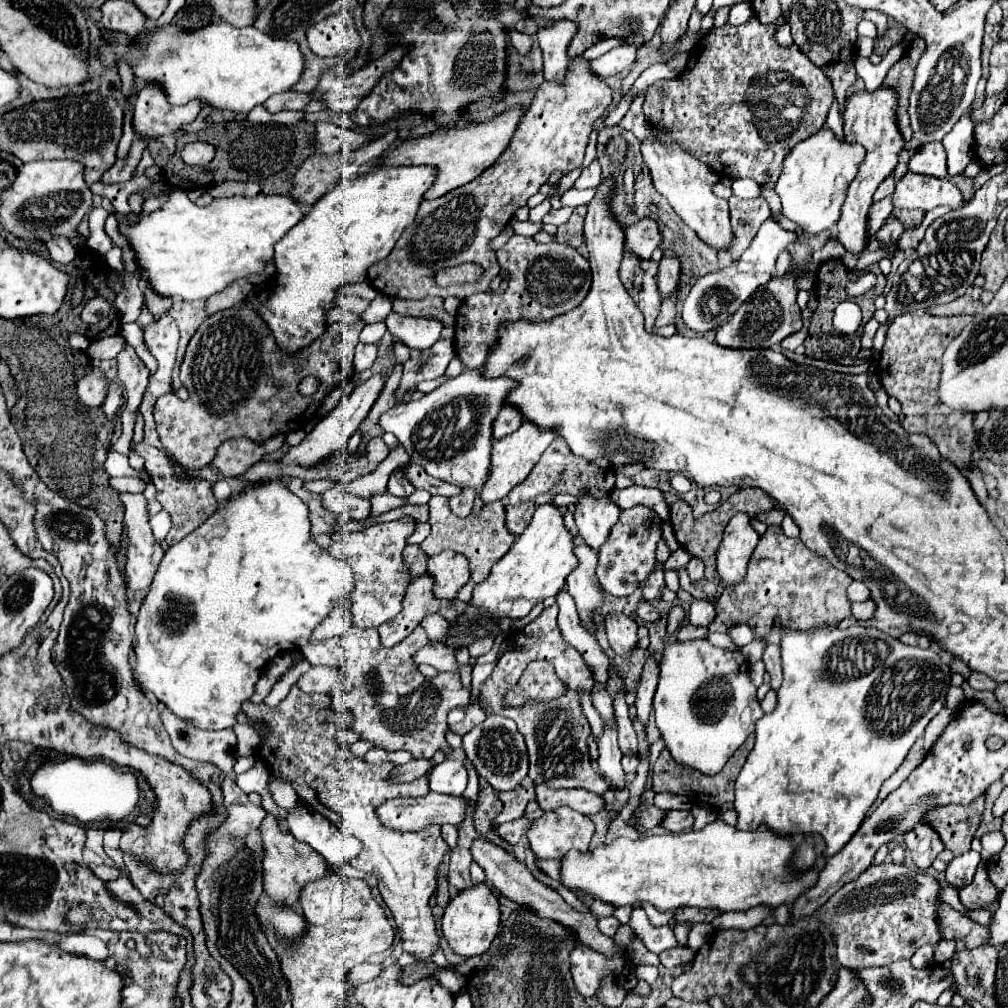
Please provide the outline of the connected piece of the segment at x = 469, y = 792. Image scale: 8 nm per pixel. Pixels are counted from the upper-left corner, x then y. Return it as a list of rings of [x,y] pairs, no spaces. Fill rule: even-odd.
[[[467,758],[464,759],[465,767],[467,767],[468,770],[468,784],[467,788],[463,793],[463,797],[466,798],[471,805],[474,805],[476,803],[476,799],[479,793],[479,776],[473,767],[471,761],[469,761]]]

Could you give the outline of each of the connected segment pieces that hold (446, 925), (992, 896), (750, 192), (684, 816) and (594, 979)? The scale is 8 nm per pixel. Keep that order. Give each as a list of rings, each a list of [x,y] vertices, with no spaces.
[[[485,883],[473,885],[471,889],[461,891],[457,897],[453,897],[445,909],[443,921],[441,921],[441,931],[449,943],[449,947],[463,957],[473,957],[473,955],[483,955],[491,941],[499,935],[499,917],[501,917],[501,905],[489,891]]]
[[[983,863],[979,865],[975,873],[973,883],[959,891],[959,899],[967,909],[985,909],[985,907],[991,907],[999,899],[999,891],[987,879],[987,871]]]
[[[750,178],[735,179],[732,191],[741,199],[752,199],[761,195],[761,187]]]
[[[667,811],[661,821],[661,827],[665,827],[667,831],[673,831],[673,833],[691,829],[691,825],[693,825],[691,811]]]
[[[578,945],[571,952],[571,975],[577,991],[585,999],[595,997],[595,993],[601,987],[601,979],[605,975],[617,975],[621,967],[623,967],[621,957],[607,959],[605,955],[582,945]]]

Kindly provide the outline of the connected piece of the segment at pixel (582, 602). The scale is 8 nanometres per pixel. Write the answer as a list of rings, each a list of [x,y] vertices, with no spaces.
[[[579,545],[579,547],[575,547],[575,555],[579,559],[579,565],[567,577],[567,591],[575,599],[583,627],[589,629],[591,635],[595,635],[595,627],[591,623],[591,613],[597,605],[603,603],[603,589],[595,575],[597,553],[593,553],[591,547],[587,547],[587,545]]]

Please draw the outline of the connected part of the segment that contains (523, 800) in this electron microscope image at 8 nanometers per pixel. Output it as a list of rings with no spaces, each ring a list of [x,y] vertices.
[[[517,787],[513,791],[499,793],[499,799],[503,801],[503,811],[501,811],[501,815],[497,815],[497,819],[493,819],[493,823],[495,825],[501,825],[501,823],[507,823],[507,821],[513,821],[513,819],[523,817],[525,805],[533,797],[535,797],[533,789],[525,789],[525,787]]]

